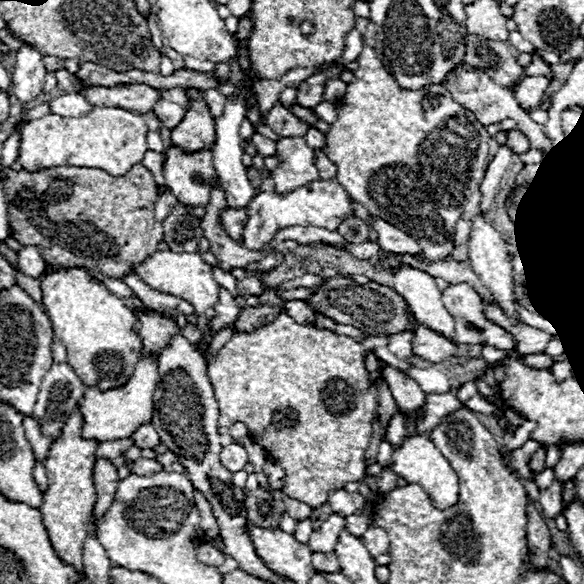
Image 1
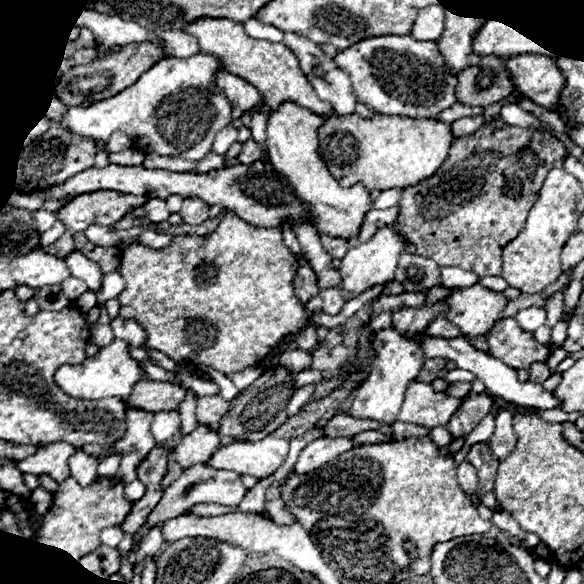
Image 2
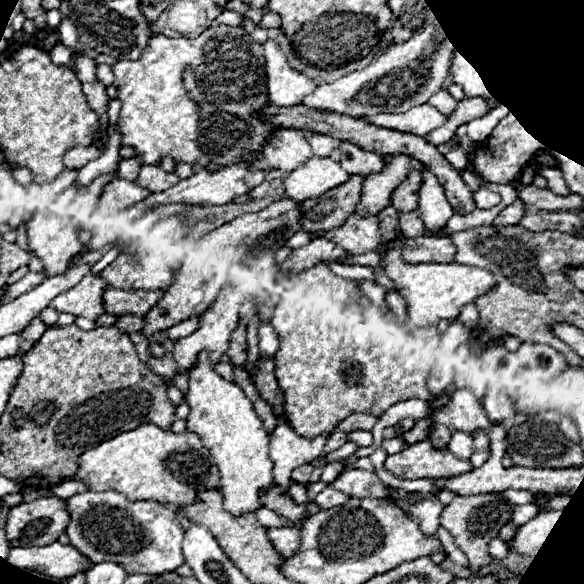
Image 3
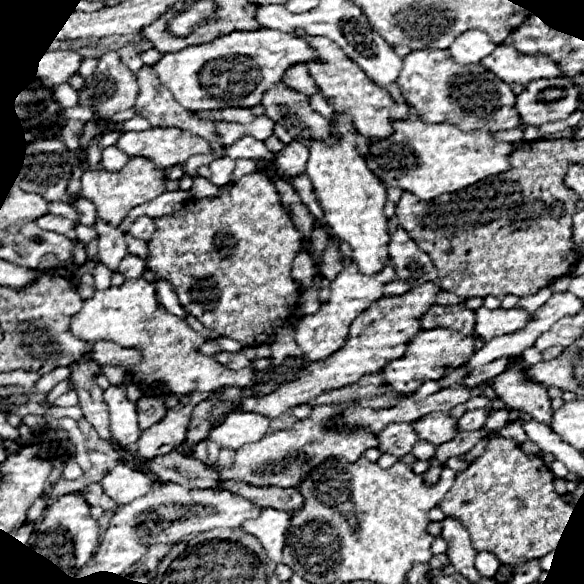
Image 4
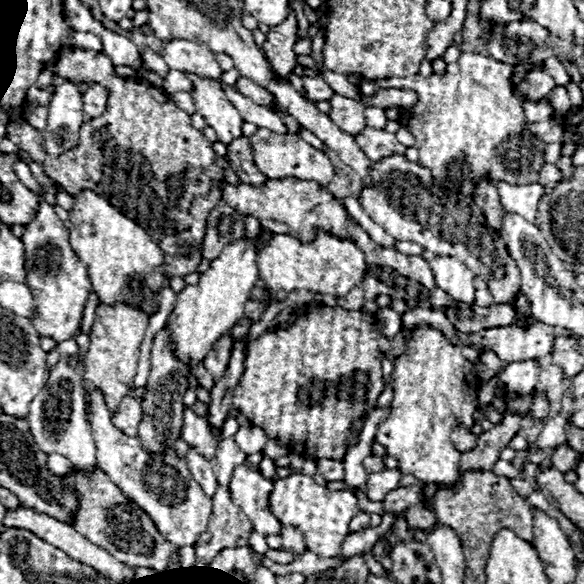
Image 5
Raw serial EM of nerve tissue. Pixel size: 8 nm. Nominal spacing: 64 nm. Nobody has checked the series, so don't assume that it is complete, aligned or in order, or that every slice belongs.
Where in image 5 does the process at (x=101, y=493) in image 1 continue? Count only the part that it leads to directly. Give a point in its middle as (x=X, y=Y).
(x=130, y=414)

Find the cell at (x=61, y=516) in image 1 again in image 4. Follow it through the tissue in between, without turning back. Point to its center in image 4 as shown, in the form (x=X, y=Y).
(x=372, y=110)

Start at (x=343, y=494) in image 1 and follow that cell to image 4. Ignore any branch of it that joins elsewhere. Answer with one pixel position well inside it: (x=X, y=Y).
(x=141, y=227)

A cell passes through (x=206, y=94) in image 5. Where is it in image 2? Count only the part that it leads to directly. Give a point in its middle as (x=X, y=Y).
(x=473, y=311)

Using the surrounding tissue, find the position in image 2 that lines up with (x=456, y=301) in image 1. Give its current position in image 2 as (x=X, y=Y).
(x=225, y=485)

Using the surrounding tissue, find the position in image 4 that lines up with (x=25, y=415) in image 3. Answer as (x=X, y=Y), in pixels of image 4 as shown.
(x=548, y=212)

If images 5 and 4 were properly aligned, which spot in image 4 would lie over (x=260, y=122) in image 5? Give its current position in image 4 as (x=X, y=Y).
(x=482, y=349)

